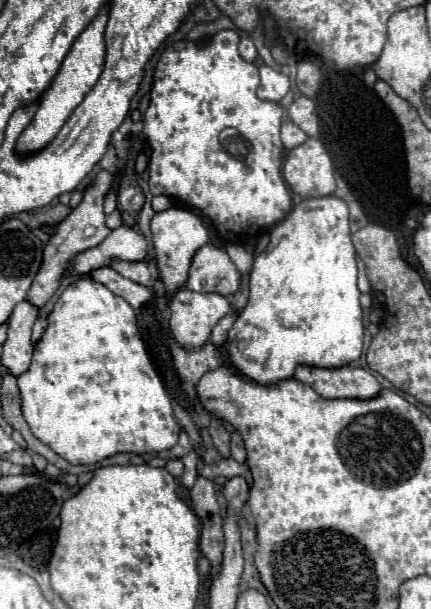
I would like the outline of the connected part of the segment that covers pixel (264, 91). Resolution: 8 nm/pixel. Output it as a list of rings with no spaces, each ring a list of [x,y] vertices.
[[[267,65],[259,67],[259,75],[261,75],[261,83],[257,89],[257,97],[263,101],[279,103],[289,91],[289,79],[283,73],[279,73]]]

